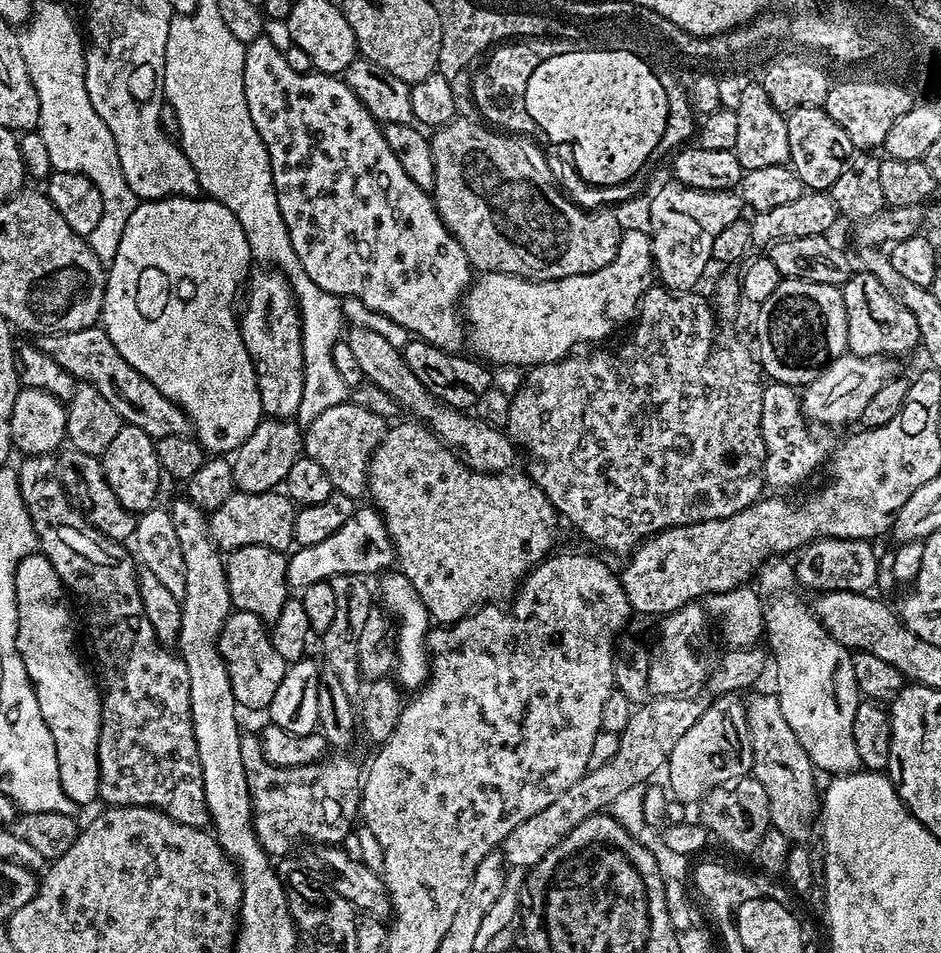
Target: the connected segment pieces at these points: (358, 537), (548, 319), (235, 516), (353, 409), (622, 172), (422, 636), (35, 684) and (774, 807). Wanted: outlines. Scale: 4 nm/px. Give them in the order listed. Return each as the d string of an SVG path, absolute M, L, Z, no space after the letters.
M357 507L355 514L346 521L342 530L338 530L338 534L330 534L330 538L318 542L318 546L297 547L288 556L286 578L289 589L302 590L319 580L331 581L332 577L341 576L344 572L350 573L351 576L372 578L372 575L375 577L393 567L394 549L384 519L375 507L367 507Z
M625 231L620 238L620 249L614 258L602 270L558 278L557 280L527 280L521 276L511 276L501 272L485 272L477 275L469 284L462 301L462 316L466 321L466 344L481 361L495 364L552 364L563 360L579 344L592 344L595 340L604 340L615 328L631 321L637 315L640 299L654 280L652 262L652 238L647 231Z
M280 490L262 494L233 491L232 496L226 498L226 502L222 502L222 506L218 506L218 510L214 510L207 517L208 534L212 538L212 543L225 553L255 544L265 544L274 550L287 553L294 544L296 510L297 505Z
M345 402L330 406L303 429L303 455L314 458L318 466L330 477L333 492L353 498L363 497L368 491L368 463L374 450L382 442L386 431L385 417L362 410L362 406Z
M577 54L564 58L563 55L556 60L546 57L541 59L540 65L530 74L530 82L526 82L526 110L534 122L544 131L545 137L556 144L569 144L572 147L572 160L576 163L579 179L584 180L587 184L623 184L637 175L636 171L647 162L652 156L652 151L660 144L660 139L664 136L664 131L670 127L670 120L664 117L664 100L658 94L660 85L650 82L650 74L642 70L642 66L635 64L630 58L618 58L607 54Z
M388 570L379 577L379 580L379 603L382 605L383 611L394 617L396 623L394 628L394 647L396 649L394 679L401 689L419 690L424 687L424 683L428 681L430 675L430 653L426 643L430 631L428 611L420 600L420 595L416 593L411 582L404 577L403 572Z
M33 554L16 564L14 598L16 653L26 666L26 674L38 698L38 710L42 710L42 718L54 738L62 790L66 798L78 806L97 803L100 792L98 734L102 692L93 673L91 676L84 669L72 645L76 632L72 629L73 609L70 607L69 593L48 559L43 554Z
M775 695L756 696L747 701L748 737L752 747L751 775L766 790L770 806L770 824L777 828L790 842L804 842L812 832L812 823L817 823L822 808L822 796L816 792L817 769L812 767L802 742L794 738L790 722L782 714L782 706Z

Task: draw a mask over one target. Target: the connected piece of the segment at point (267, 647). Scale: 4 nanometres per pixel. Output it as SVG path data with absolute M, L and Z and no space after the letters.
M231 611L220 631L220 657L224 660L226 670L230 674L230 686L234 690L234 698L241 709L267 709L269 702L278 691L278 685L284 677L286 667L284 659L274 650L272 638L265 621L259 620L249 612Z

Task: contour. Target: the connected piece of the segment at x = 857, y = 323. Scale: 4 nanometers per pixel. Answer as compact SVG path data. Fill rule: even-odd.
M860 270L842 285L848 322L848 352L854 356L901 358L921 343L918 322L910 310L874 274Z

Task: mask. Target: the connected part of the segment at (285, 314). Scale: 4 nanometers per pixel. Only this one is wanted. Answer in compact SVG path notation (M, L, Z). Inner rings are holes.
M260 266L249 275L242 292L242 304L243 300L244 312L242 308L238 323L242 342L256 371L264 416L273 420L292 420L298 414L298 406L302 403L304 381L302 330L296 296L282 273L271 266Z

